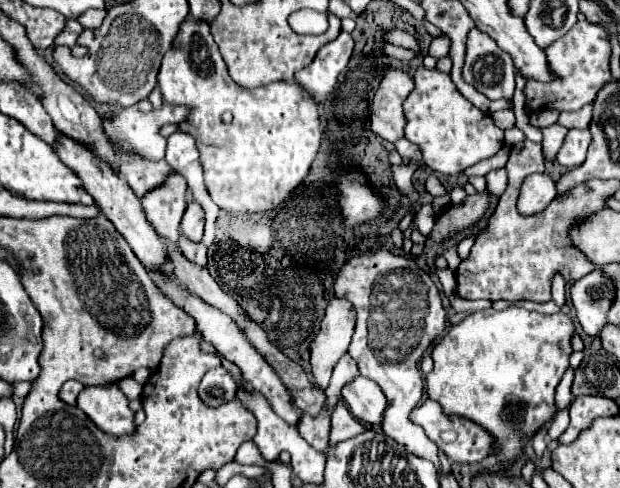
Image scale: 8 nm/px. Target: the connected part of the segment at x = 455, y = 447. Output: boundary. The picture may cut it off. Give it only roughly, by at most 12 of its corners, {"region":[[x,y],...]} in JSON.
{"region":[[426,400],[410,420],[452,462],[482,462],[492,440],[478,424]]}

